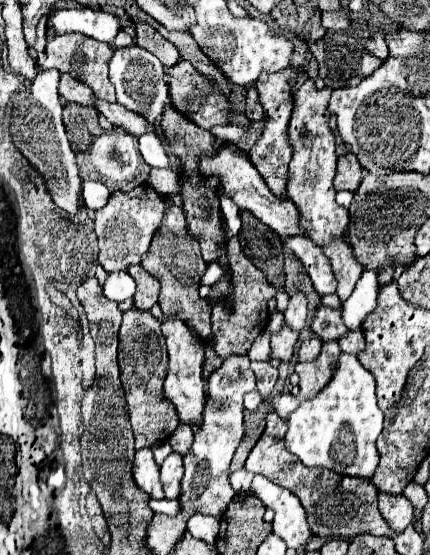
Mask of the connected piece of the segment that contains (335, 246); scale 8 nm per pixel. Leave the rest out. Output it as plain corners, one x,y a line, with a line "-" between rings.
308,78
294,94
294,110
288,124
288,142
292,144
292,162
288,168
288,182
286,182
286,194
298,208
298,228
304,232
306,238
310,238
314,244
318,244
324,254
328,256
332,264
332,272
338,280
336,294
340,300
346,300
352,294
354,284
358,282
364,268
354,260
352,248
346,244
346,226
348,226
348,210
336,204
336,190
334,190
334,176
336,176
336,138
330,130
330,88
316,88
314,80

